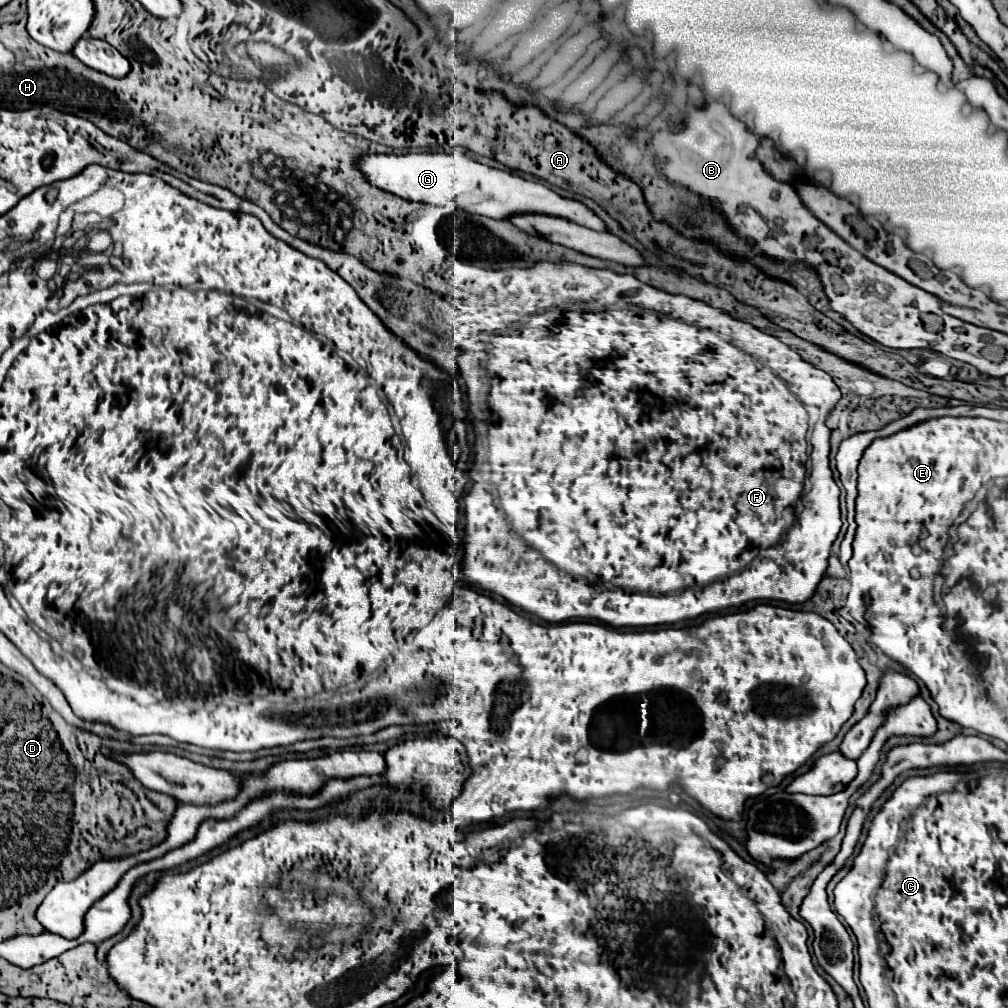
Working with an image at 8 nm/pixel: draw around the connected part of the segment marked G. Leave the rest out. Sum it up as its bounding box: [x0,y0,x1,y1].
[359,150,607,230]

